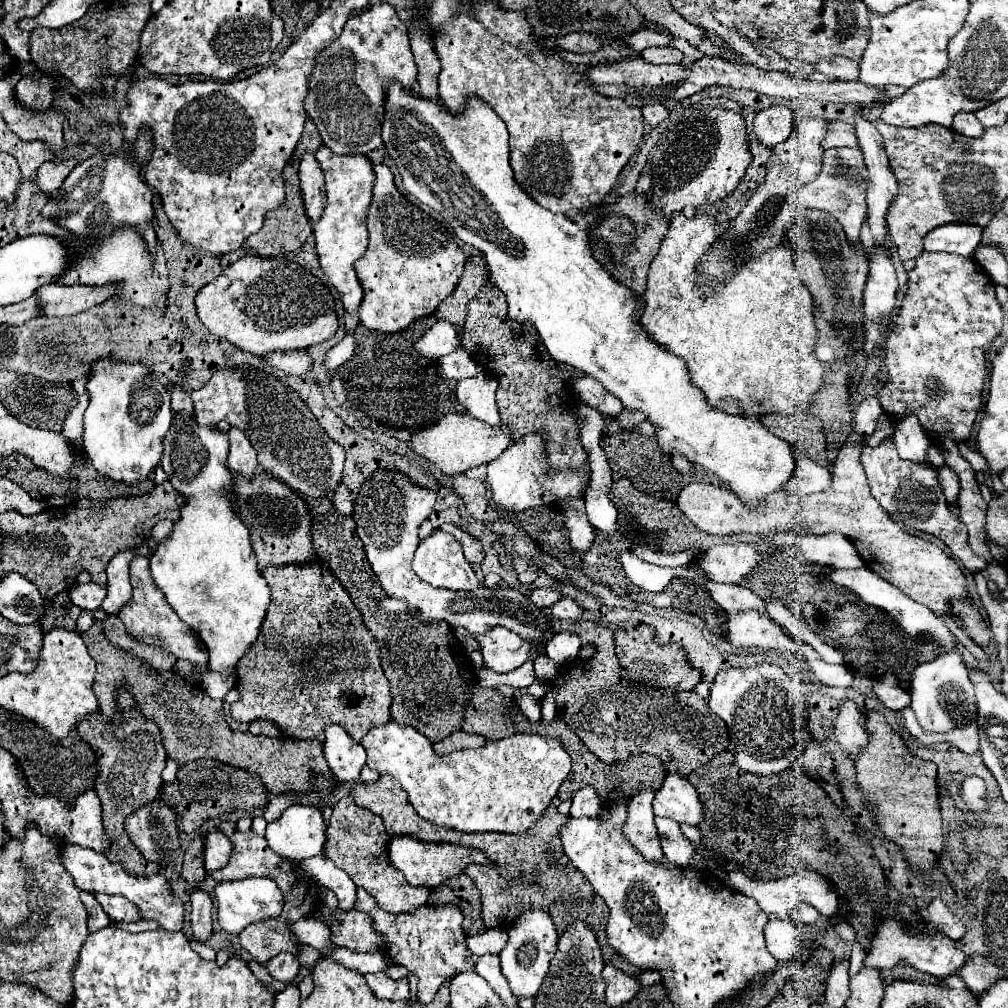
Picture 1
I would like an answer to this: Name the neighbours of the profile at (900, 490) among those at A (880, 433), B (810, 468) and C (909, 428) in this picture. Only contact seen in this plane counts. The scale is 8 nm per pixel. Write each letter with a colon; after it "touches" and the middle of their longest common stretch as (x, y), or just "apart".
A: touches (878, 445)
B: apart
C: touches (905, 460)

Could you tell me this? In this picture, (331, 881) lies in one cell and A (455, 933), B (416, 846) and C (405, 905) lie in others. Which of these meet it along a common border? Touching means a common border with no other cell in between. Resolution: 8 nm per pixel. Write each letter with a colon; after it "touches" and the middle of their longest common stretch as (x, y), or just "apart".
A: touches (356, 900)
B: apart
C: touches (341, 869)

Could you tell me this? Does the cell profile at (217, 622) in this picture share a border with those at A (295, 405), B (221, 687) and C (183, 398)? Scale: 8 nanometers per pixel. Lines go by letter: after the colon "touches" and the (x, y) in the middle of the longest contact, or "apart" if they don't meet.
A: touches (200, 423)
B: touches (221, 673)
C: touches (183, 413)

